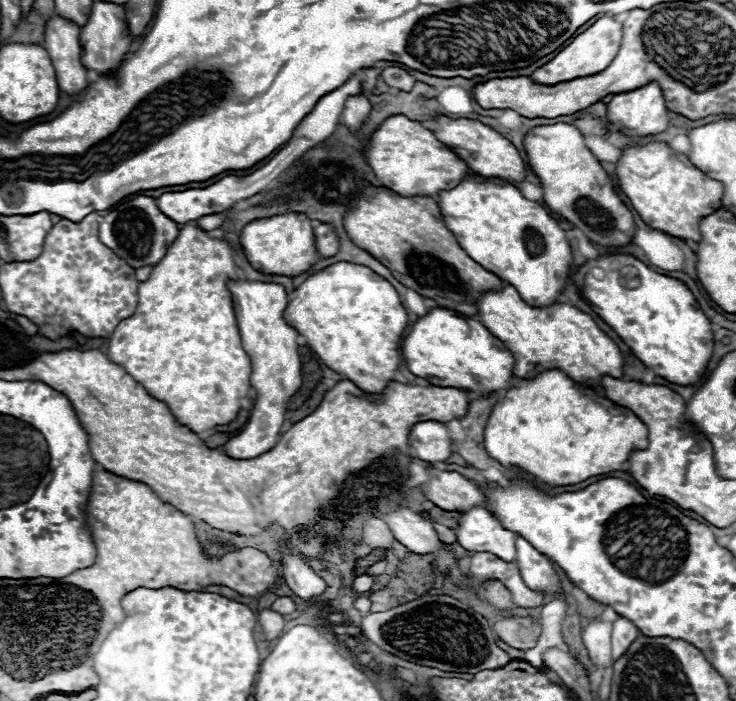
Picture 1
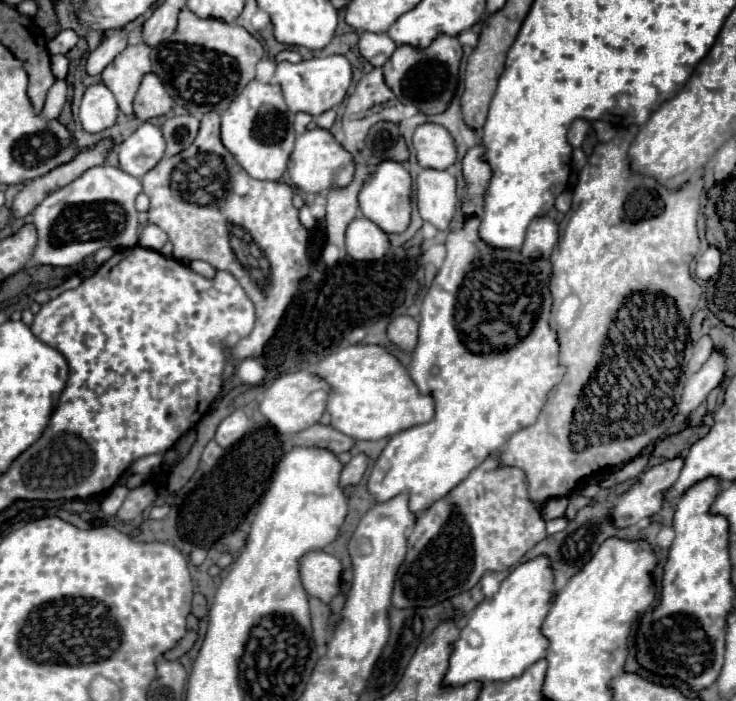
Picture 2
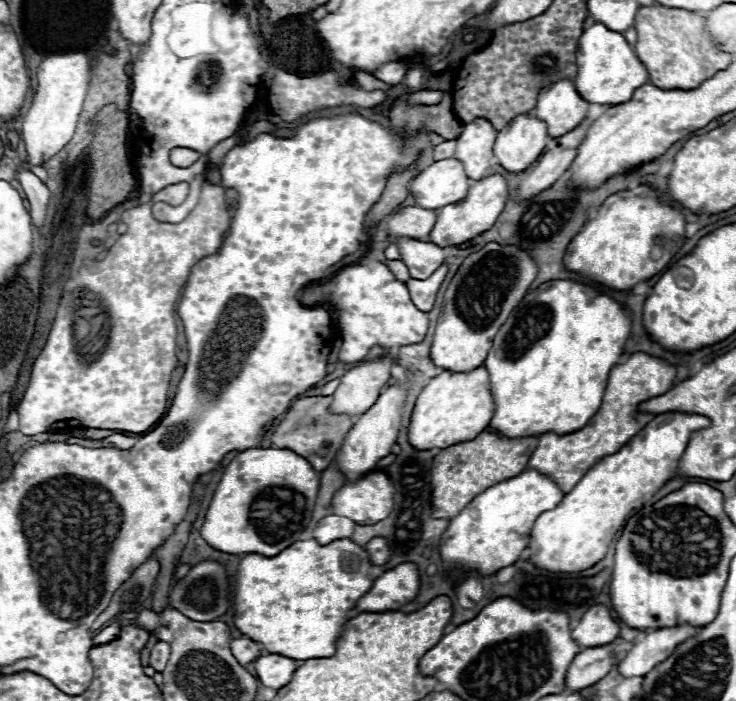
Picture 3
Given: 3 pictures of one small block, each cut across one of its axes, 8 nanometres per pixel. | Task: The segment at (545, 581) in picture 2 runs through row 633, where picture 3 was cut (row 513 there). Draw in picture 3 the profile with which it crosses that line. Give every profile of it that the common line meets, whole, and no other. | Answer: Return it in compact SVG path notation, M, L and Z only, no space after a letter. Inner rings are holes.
M532 468L486 488L450 520L448 530L442 534L440 554L446 570L474 568L482 576L488 576L500 568L512 566L528 546L530 526L534 526L538 514L552 510L558 506L558 502L562 502L562 498L564 492L558 488L558 484Z

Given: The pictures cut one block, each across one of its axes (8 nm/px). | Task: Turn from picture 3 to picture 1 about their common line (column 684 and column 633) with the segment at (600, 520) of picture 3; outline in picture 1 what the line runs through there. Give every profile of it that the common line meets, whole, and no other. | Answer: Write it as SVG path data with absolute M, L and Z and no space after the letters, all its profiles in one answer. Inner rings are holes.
M554 368L544 370L534 378L522 378L506 390L506 396L496 402L488 418L484 446L488 454L504 466L520 466L520 470L550 486L570 486L590 476L622 470L632 450L648 446L648 428L644 422L640 422L640 418L636 418L632 410L618 406L608 398L602 400L600 396L584 390L580 384L568 378L562 370Z

